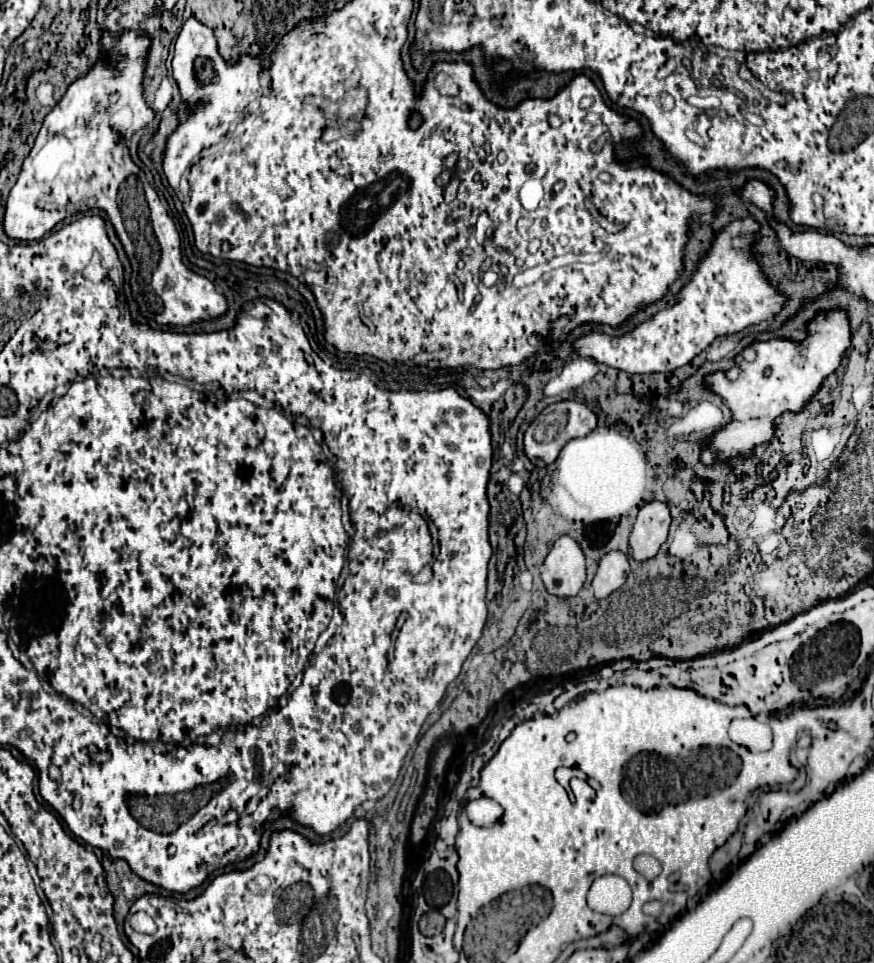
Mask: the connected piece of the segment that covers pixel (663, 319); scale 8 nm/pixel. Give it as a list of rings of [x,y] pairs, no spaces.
[[[754,219],[734,221],[724,227],[702,259],[698,271],[692,275],[690,283],[680,291],[678,303],[670,309],[658,311],[650,321],[640,323],[634,331],[620,337],[616,349],[610,343],[610,337],[602,333],[582,337],[574,343],[574,349],[584,357],[592,357],[598,363],[628,373],[674,371],[690,363],[718,335],[736,333],[748,325],[772,319],[780,311],[784,297],[780,297],[780,293],[764,281],[760,265],[750,251],[758,229],[760,225]]]

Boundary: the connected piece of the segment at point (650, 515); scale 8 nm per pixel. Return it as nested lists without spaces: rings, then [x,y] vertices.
[[[652,501],[644,505],[630,533],[630,551],[634,561],[642,563],[656,557],[660,545],[666,541],[670,527],[670,513],[666,503]]]

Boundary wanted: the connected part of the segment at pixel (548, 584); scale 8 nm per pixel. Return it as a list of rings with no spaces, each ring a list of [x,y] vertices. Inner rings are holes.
[[[564,535],[550,549],[542,565],[542,581],[550,595],[554,597],[572,597],[576,595],[586,581],[584,553],[580,545]]]

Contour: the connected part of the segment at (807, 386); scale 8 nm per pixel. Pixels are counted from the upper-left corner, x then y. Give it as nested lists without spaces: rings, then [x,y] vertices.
[[[846,309],[818,311],[806,323],[806,329],[810,331],[804,341],[792,341],[784,337],[754,341],[754,361],[746,361],[742,355],[736,357],[736,365],[740,369],[736,381],[730,381],[726,371],[714,371],[704,377],[704,385],[710,385],[710,389],[720,395],[730,409],[730,421],[720,431],[714,431],[702,441],[700,463],[714,467],[716,463],[754,457],[756,447],[772,443],[776,431],[774,419],[778,419],[784,411],[804,411],[806,403],[820,391],[822,381],[842,365],[842,359],[852,345],[852,331]]]

